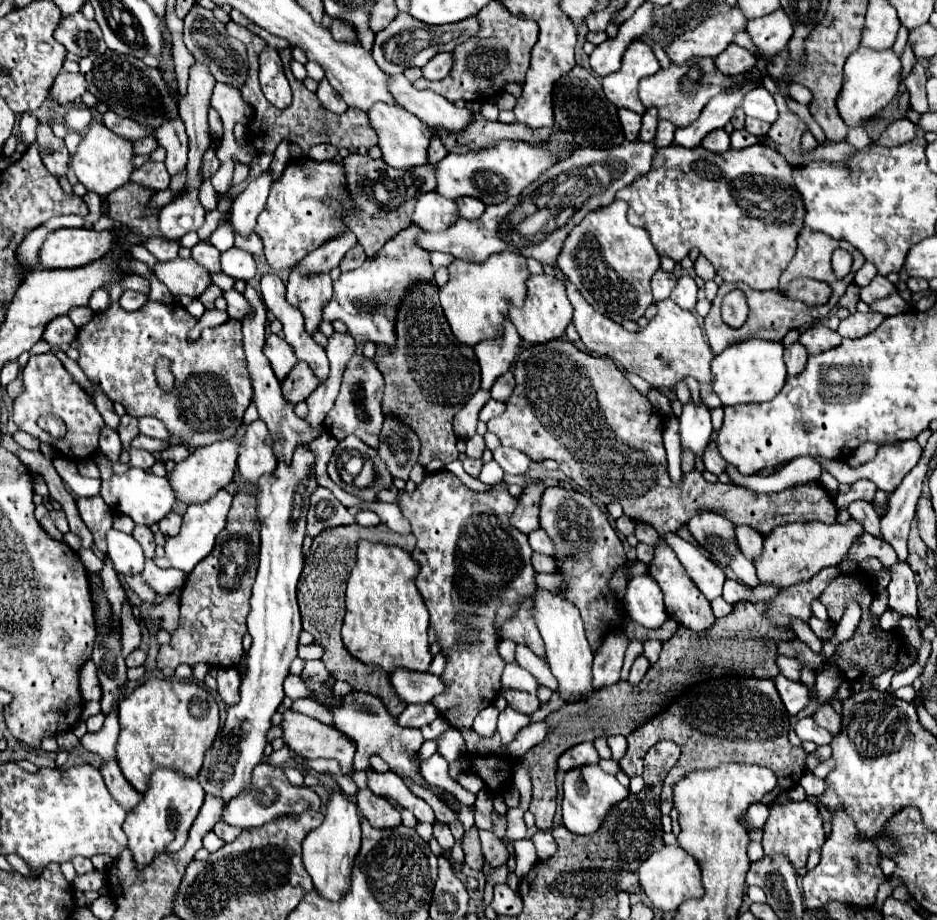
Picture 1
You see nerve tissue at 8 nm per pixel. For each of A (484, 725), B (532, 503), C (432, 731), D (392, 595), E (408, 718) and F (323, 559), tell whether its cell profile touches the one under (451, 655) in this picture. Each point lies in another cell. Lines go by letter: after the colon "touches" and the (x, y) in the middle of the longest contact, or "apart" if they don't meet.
A: touches (479, 712)
B: touches (510, 521)
C: touches (445, 720)
D: touches (418, 587)
E: touches (435, 707)
F: touches (415, 541)

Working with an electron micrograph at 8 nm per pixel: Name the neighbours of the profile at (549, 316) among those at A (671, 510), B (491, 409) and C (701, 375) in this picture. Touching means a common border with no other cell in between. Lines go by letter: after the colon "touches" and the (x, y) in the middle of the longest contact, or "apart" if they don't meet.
A: touches (547, 340)
B: apart
C: touches (569, 301)

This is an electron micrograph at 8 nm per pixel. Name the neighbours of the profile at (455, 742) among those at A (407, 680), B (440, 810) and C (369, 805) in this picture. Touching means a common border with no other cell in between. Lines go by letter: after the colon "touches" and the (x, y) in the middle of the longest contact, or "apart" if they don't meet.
A: apart
B: apart
C: apart

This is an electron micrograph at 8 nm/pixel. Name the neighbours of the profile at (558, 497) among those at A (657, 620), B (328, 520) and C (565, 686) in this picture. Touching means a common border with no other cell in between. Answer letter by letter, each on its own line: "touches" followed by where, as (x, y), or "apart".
A: touches (623, 607)
B: apart
C: touches (581, 618)

